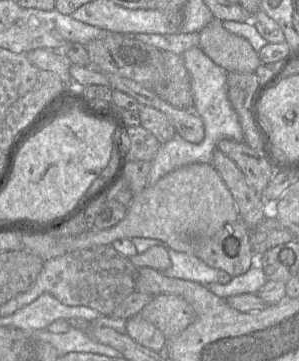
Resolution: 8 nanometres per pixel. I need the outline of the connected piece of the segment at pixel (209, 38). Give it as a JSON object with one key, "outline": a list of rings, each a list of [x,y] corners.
{"outline":[[[215,18],[199,32],[199,48],[228,73],[255,73],[262,64],[248,40],[230,33]]]}

